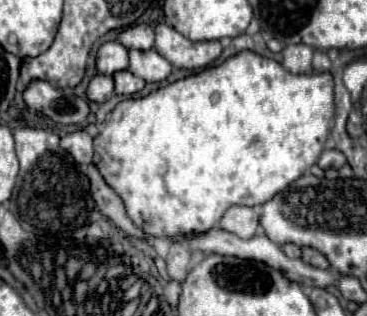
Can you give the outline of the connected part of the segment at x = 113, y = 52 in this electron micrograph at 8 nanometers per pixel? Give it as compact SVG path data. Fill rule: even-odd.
M108 41L98 49L96 69L104 75L114 75L116 71L128 69L128 49L118 41Z

